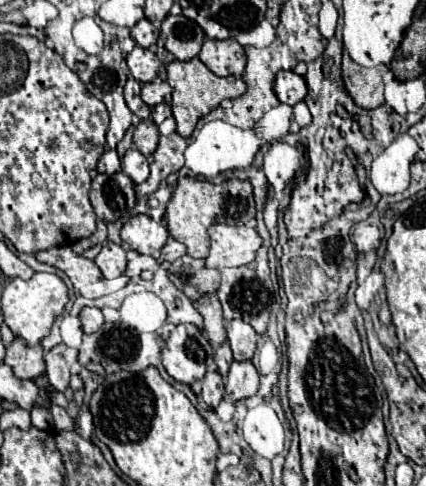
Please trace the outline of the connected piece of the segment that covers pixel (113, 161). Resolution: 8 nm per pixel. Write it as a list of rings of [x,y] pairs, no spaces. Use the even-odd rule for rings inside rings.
[[[112,149],[104,151],[102,157],[98,159],[98,173],[108,173],[108,175],[112,175],[112,173],[118,173],[120,169],[122,169],[122,167],[120,167],[120,159],[118,159],[116,151],[112,151]]]

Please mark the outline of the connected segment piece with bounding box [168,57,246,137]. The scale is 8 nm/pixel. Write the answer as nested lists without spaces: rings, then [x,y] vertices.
[[[198,57],[192,61],[172,61],[168,65],[168,83],[174,87],[172,91],[172,113],[178,123],[178,133],[182,137],[190,137],[198,119],[216,109],[224,99],[236,99],[246,91],[246,83],[240,77],[218,77],[214,75]]]

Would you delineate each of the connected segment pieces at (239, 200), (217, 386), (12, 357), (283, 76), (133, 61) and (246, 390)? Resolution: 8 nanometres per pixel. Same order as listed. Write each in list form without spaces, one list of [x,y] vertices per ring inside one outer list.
[[[178,177],[178,187],[166,209],[166,225],[168,225],[168,233],[186,245],[188,255],[204,259],[210,247],[210,237],[208,237],[210,225],[214,223],[244,225],[250,219],[254,219],[254,215],[256,215],[256,203],[250,181],[228,179],[220,185],[214,185],[210,181],[198,181],[194,177]]]
[[[218,371],[204,375],[204,379],[202,379],[202,399],[210,407],[216,407],[224,399],[224,379]]]
[[[14,337],[12,345],[6,349],[4,363],[14,369],[14,375],[18,375],[18,379],[36,379],[44,373],[42,345],[30,347],[24,339]]]
[[[280,71],[274,81],[274,91],[282,103],[296,105],[298,101],[304,101],[308,93],[308,85],[304,77],[296,75],[294,71]]]
[[[134,47],[128,57],[128,67],[132,71],[132,77],[140,83],[150,83],[158,77],[158,69],[162,65],[162,61],[150,51],[150,49],[144,49],[144,47]]]
[[[232,361],[226,377],[226,393],[236,403],[258,391],[258,371],[252,361]]]

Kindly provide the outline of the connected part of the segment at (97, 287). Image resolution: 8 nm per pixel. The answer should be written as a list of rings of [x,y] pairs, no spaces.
[[[68,245],[38,251],[36,259],[64,271],[70,277],[74,289],[82,297],[88,297],[88,299],[96,299],[96,297],[114,293],[114,291],[126,287],[126,283],[130,281],[126,275],[120,275],[116,279],[106,279],[92,259],[86,259],[86,257],[74,253]]]

